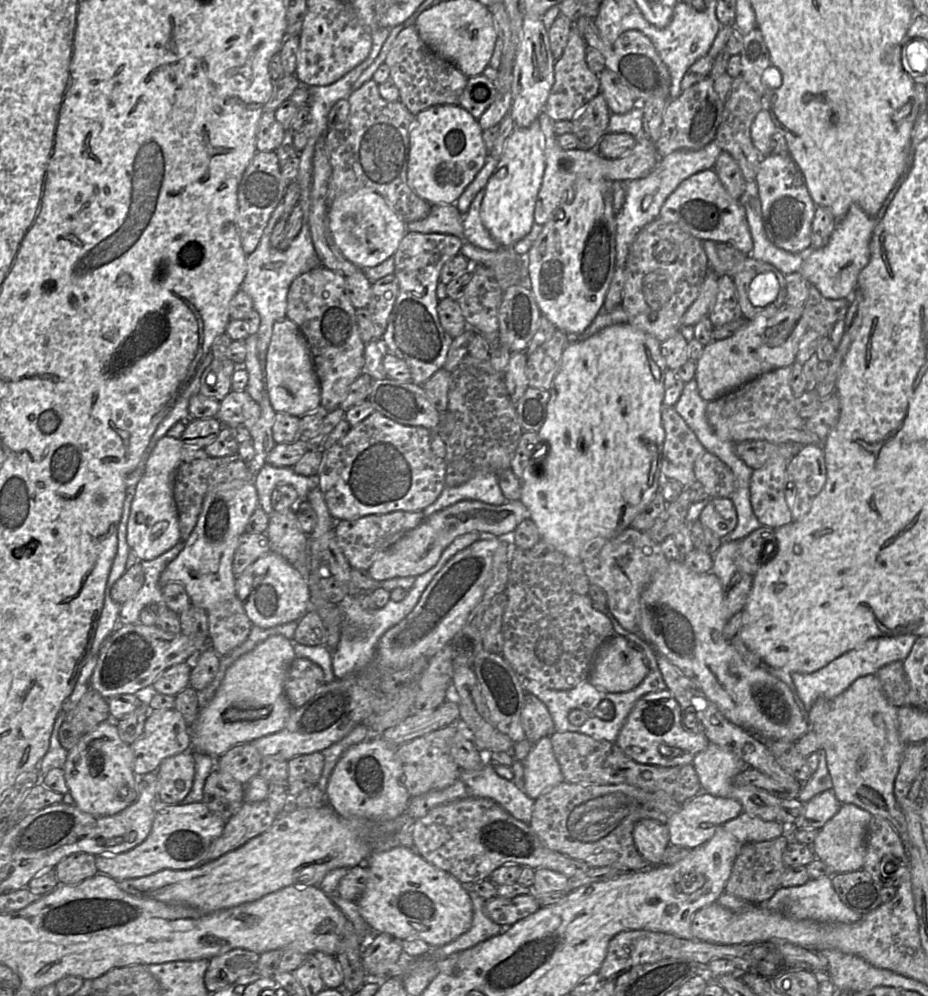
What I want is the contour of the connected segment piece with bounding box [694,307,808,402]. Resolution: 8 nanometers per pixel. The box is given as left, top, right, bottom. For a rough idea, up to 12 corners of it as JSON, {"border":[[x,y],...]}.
{"border":[[783,307],[712,341],[696,361],[711,402],[792,366],[804,308]]}

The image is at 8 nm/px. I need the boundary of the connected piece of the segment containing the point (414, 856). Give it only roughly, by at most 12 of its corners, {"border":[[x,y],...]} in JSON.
{"border":[[415,850],[373,851],[356,903],[431,947],[471,927],[467,887]]}

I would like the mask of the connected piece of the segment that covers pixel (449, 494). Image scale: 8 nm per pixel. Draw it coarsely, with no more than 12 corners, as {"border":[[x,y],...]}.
{"border":[[480,473],[457,487],[446,487],[422,513],[460,501],[489,505],[506,502],[493,473]]}

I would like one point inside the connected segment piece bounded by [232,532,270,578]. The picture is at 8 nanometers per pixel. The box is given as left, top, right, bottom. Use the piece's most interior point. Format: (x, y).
(251, 546)

